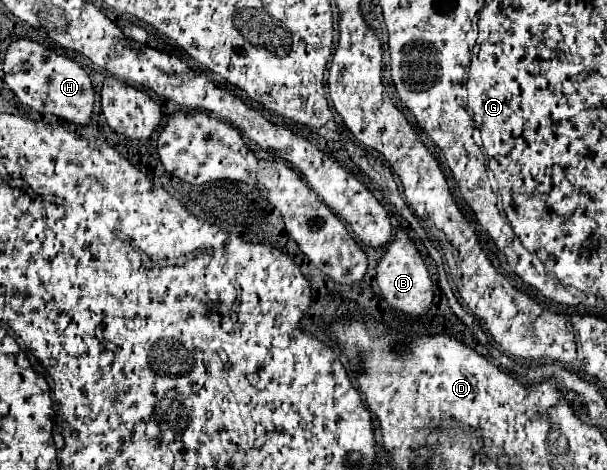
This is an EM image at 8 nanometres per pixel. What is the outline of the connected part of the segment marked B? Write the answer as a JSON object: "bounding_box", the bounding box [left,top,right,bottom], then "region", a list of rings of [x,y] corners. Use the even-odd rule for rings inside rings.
{"bounding_box":[376,232,436,318],"region":[[[398,232],[394,236],[394,240],[386,246],[386,254],[382,256],[382,260],[378,264],[376,280],[378,280],[382,296],[394,310],[420,318],[434,306],[434,288],[436,286],[428,274],[428,268],[426,268],[422,256],[418,254],[416,246],[408,240],[408,236],[404,232]]]}

